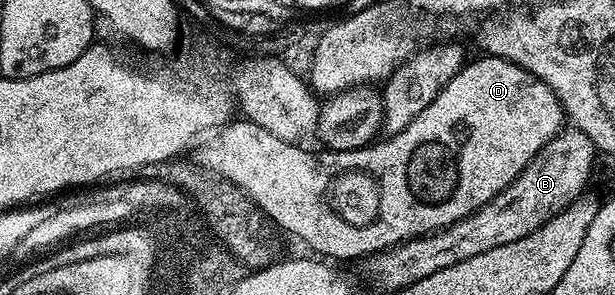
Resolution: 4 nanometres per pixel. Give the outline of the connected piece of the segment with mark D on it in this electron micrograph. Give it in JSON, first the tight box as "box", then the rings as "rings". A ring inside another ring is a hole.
{"box":[195,55,567,260],"rings":[[[485,55],[480,58],[474,63],[473,60],[466,62],[461,71],[455,73],[455,77],[451,77],[451,81],[435,97],[435,101],[431,101],[431,105],[427,105],[427,109],[419,112],[409,122],[407,129],[403,129],[398,135],[388,136],[384,140],[386,143],[373,141],[368,146],[355,148],[353,151],[332,151],[328,149],[304,151],[301,145],[283,141],[279,137],[275,137],[275,133],[267,133],[267,129],[263,129],[259,125],[248,121],[240,121],[241,123],[229,121],[205,137],[210,137],[210,139],[202,138],[196,144],[195,153],[205,164],[217,167],[229,177],[237,178],[237,183],[242,183],[245,186],[245,191],[253,191],[253,196],[256,199],[261,199],[261,207],[269,210],[269,217],[275,217],[278,221],[285,223],[286,229],[297,229],[304,239],[309,239],[309,244],[312,247],[323,248],[323,256],[330,260],[355,259],[359,255],[368,257],[374,253],[383,252],[388,247],[396,247],[397,244],[405,242],[406,239],[431,235],[435,231],[450,227],[452,223],[463,217],[473,215],[480,207],[487,205],[487,201],[491,201],[500,191],[511,186],[523,173],[523,169],[527,169],[529,162],[566,126],[567,116],[565,110],[561,108],[561,102],[557,100],[550,87],[543,85],[543,81],[539,81],[539,77],[527,73],[527,69],[523,69],[511,61],[500,59],[494,55]]]}

